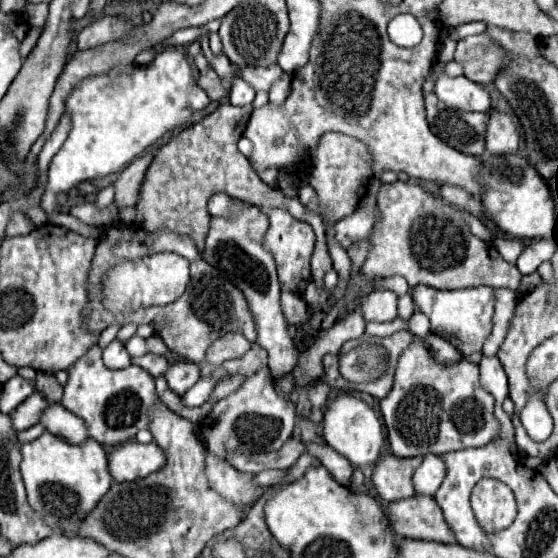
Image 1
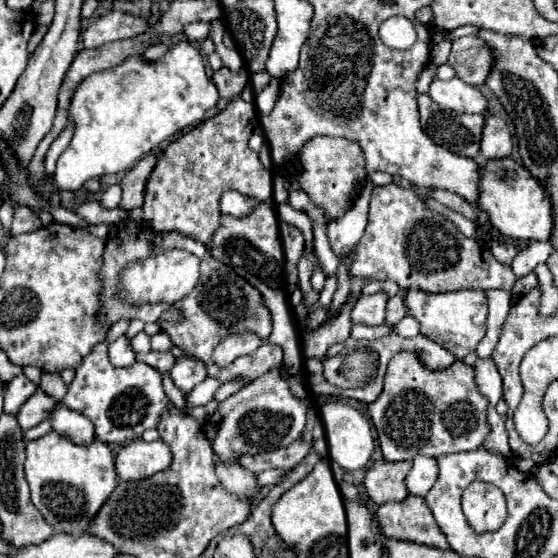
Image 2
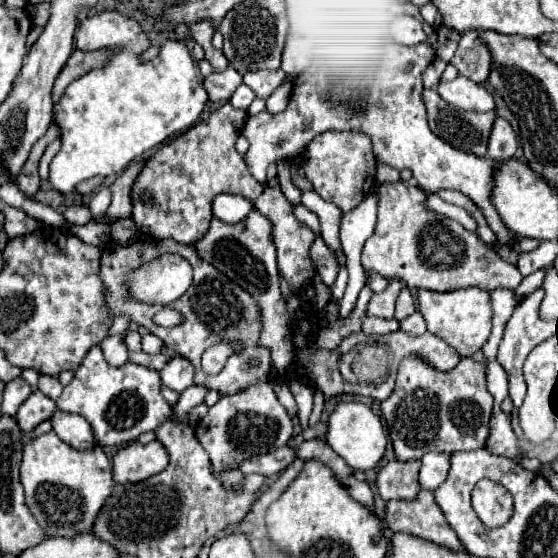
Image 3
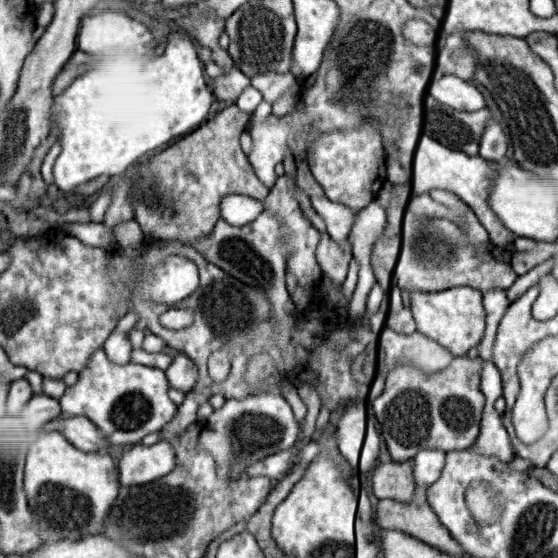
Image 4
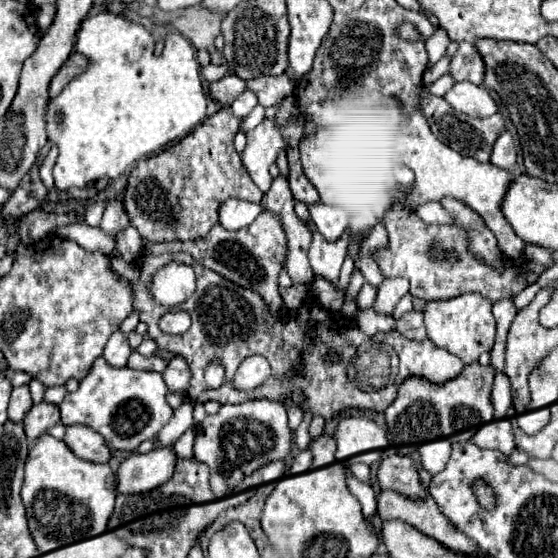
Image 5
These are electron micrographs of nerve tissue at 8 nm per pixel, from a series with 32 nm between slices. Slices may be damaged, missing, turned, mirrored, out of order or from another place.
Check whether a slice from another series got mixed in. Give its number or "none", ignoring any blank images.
none

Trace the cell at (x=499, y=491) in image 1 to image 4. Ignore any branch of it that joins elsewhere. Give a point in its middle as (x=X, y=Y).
(x=484, y=507)

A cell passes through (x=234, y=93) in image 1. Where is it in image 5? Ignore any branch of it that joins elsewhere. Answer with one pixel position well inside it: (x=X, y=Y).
(x=244, y=105)

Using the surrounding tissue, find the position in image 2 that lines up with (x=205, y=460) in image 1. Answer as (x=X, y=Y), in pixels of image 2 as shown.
(x=211, y=458)

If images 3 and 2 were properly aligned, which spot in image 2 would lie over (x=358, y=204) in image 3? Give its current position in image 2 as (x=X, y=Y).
(x=349, y=207)

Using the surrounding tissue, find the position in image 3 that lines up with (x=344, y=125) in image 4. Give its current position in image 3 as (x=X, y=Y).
(x=335, y=124)

